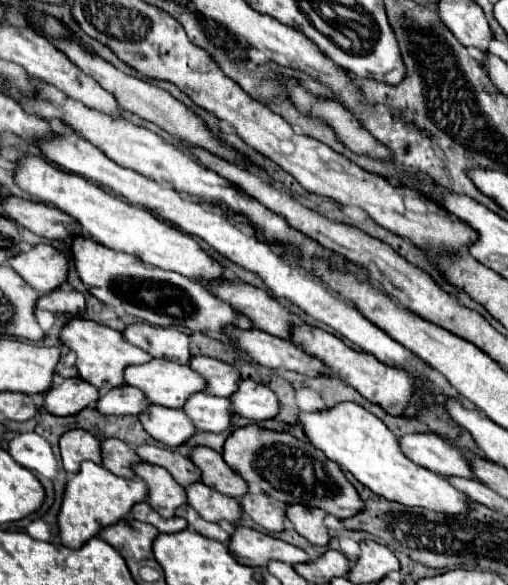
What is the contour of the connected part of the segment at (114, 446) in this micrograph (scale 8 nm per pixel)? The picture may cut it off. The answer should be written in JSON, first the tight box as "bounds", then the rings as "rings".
{"bounds":[100,439,140,477],"rings":[[[104,439],[100,443],[100,451],[102,451],[102,465],[106,469],[110,469],[114,475],[120,477],[134,477],[134,473],[130,471],[130,465],[140,461],[134,453],[134,449],[130,449],[124,441],[120,439]]]}

